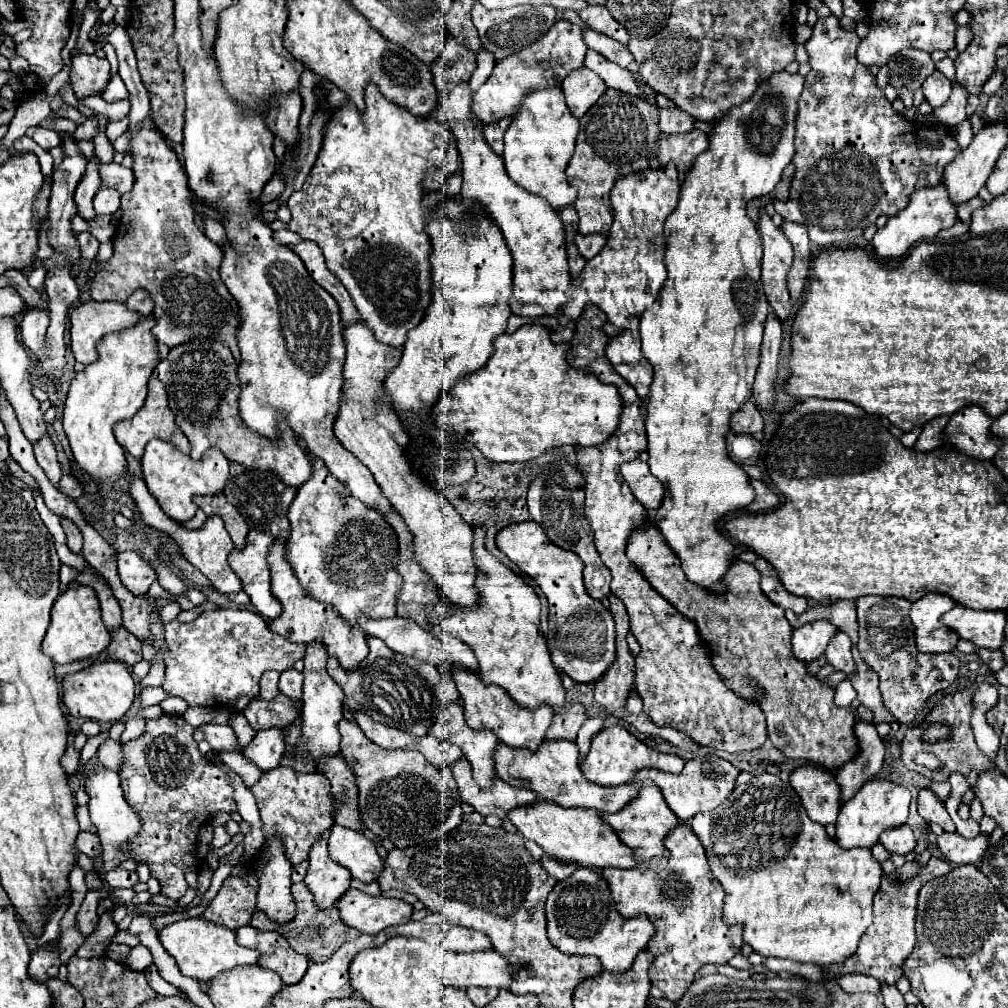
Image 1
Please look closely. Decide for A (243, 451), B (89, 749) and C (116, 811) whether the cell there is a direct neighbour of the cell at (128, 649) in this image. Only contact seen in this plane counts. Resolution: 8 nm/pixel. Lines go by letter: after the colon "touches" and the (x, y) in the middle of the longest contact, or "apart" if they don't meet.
A: apart
B: apart
C: apart

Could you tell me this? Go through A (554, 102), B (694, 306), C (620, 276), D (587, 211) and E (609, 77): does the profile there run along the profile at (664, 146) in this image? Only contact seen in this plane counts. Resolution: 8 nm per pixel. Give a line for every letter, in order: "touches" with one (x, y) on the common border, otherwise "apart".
A: apart
B: touches (697, 154)
C: touches (674, 166)
D: touches (656, 144)
E: apart

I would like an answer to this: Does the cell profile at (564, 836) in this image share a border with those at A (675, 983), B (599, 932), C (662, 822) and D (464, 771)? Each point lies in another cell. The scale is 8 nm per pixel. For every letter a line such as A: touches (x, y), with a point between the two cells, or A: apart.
A: touches (620, 868)
B: touches (591, 869)
C: touches (619, 837)
D: touches (521, 806)

